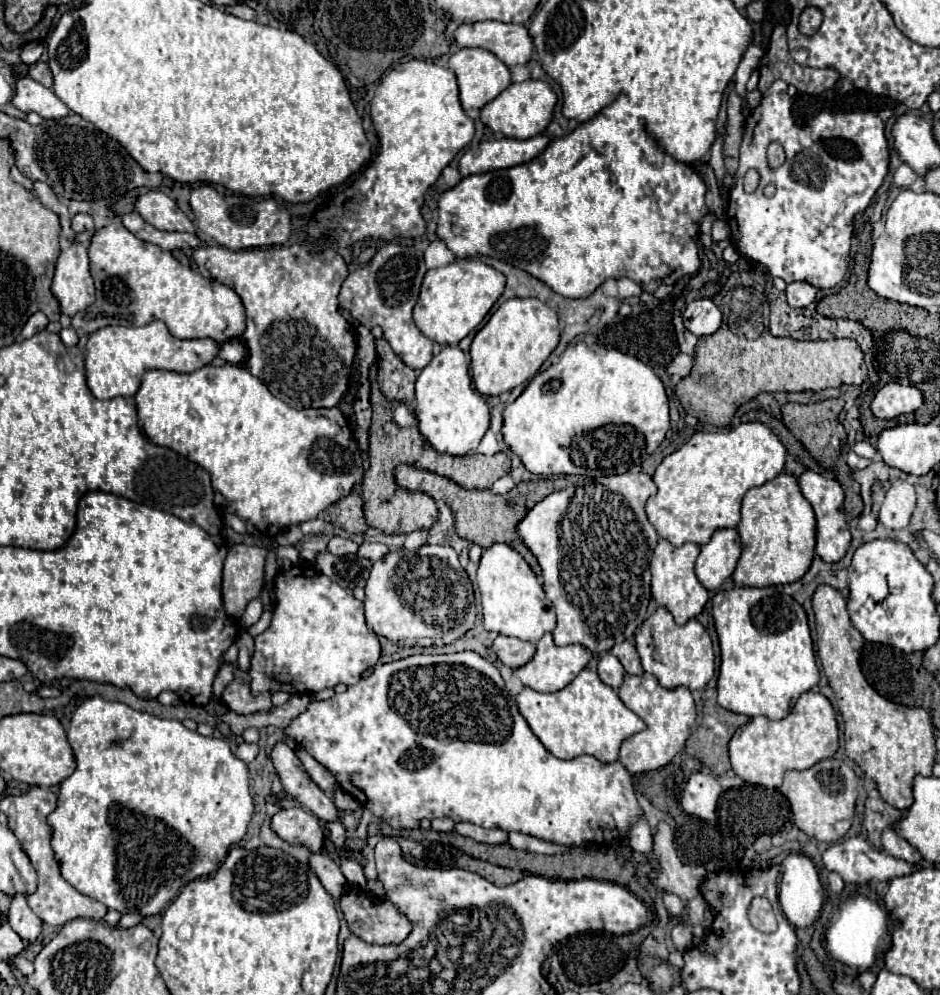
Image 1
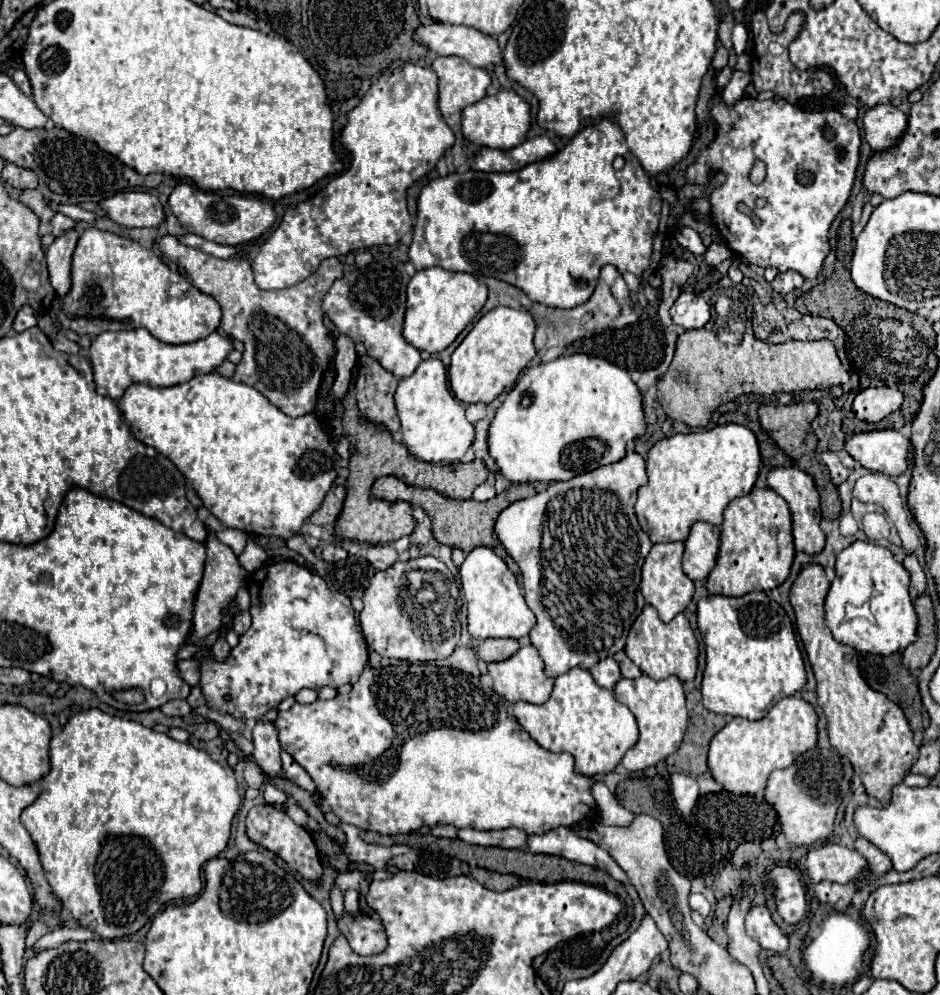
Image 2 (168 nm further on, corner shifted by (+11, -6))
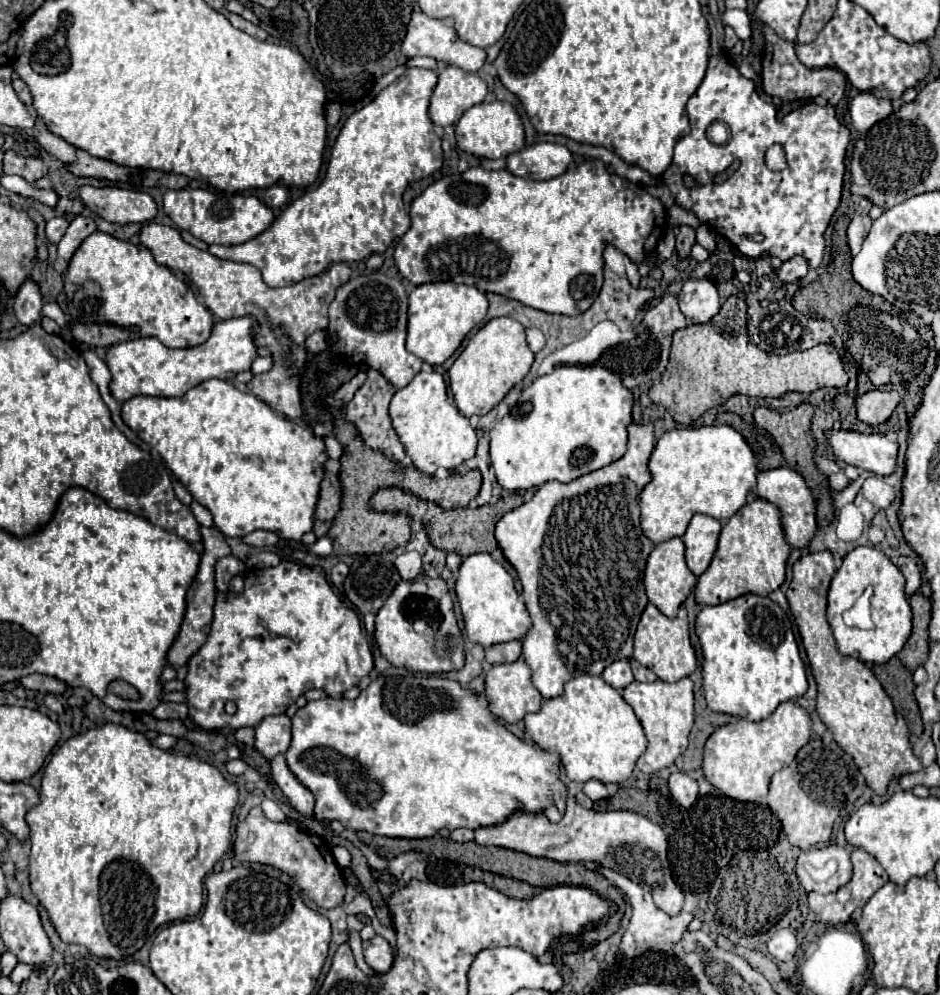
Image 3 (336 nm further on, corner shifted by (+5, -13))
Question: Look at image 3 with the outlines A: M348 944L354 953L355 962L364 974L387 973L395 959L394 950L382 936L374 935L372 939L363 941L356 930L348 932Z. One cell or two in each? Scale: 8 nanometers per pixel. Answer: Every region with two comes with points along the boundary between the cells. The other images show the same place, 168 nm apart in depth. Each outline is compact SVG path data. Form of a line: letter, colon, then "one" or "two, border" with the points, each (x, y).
A: two, border (363, 941), (361, 943), (363, 960), (375, 972)

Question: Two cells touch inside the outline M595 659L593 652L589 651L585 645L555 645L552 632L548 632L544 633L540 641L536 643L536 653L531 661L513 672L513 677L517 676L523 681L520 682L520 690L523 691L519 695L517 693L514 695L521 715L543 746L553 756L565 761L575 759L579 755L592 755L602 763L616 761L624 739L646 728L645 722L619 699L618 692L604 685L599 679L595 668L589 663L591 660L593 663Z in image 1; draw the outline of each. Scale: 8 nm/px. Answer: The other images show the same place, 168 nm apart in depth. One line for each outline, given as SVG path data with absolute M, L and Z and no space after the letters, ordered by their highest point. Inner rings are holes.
M548 632L544 633L540 641L536 643L536 653L531 661L528 661L524 667L514 670L513 677L517 676L523 681L520 682L521 686L530 687L541 693L554 693L567 687L583 669L590 667L589 661L592 660L593 663L595 659L593 652L589 651L585 645L555 645L552 632Z
M591 666L561 691L541 693L526 686L520 690L514 698L529 728L553 756L565 761L579 755L592 755L602 763L616 761L624 739L646 728L645 722L623 704L618 692L604 685Z

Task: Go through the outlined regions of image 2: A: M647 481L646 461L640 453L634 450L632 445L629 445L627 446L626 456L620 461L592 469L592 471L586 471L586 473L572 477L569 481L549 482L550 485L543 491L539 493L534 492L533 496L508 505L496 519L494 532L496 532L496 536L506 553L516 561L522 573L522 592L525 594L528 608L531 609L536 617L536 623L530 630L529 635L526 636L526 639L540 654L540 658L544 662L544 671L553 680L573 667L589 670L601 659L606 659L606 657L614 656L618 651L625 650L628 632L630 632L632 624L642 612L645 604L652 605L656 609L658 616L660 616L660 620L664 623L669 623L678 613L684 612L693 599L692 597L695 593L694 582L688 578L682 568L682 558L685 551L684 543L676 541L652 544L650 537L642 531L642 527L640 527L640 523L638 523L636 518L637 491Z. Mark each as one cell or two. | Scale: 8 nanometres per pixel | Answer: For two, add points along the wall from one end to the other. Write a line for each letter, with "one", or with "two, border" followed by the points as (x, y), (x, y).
A: two, border (652, 544), (640, 569), (639, 588), (645, 603)

